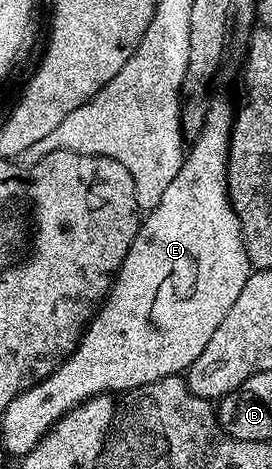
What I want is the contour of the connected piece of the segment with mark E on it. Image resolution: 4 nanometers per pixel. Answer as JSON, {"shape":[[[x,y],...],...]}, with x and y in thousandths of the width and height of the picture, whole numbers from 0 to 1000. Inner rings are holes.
{"shape":[[[787,207],[761,224],[754,264],[688,313],[654,375],[640,375],[574,441],[526,458],[493,520],[478,520],[478,537],[463,537],[463,554],[441,565],[441,582],[279,746],[195,797],[85,834],[92,962],[125,957],[235,883],[349,840],[397,840],[412,832],[467,836],[629,797],[673,800],[691,780],[743,759],[743,742],[772,733],[772,716],[787,716],[801,691],[816,691],[831,665],[846,665],[860,640],[890,625],[915,584],[930,582],[897,531],[879,465],[838,422],[838,313],[860,262],[853,226],[831,211]]]}

